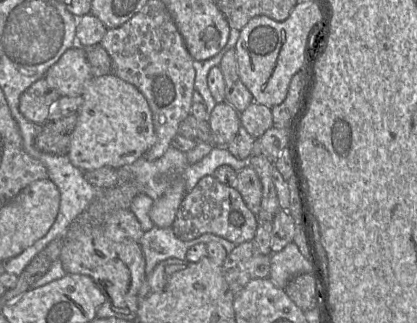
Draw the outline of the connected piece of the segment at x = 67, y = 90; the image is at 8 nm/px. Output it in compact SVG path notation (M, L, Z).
M75 45L66 50L43 78L62 96L80 96L92 78L85 49Z

